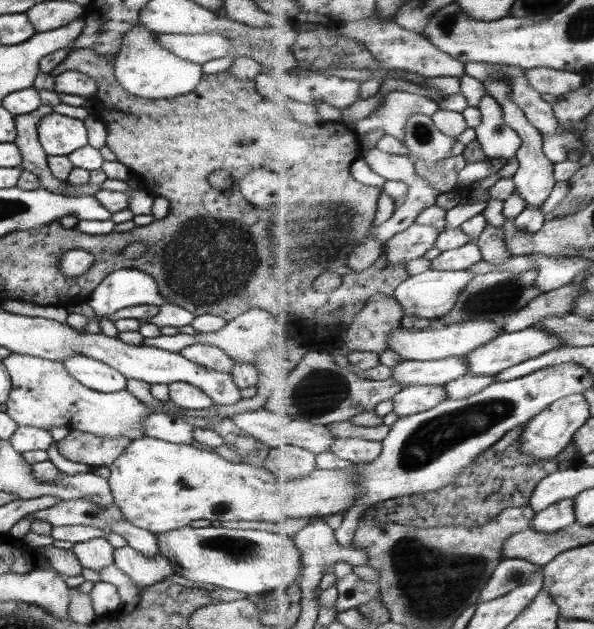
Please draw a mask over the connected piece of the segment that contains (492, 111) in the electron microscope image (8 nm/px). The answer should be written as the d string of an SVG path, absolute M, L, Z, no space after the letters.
M486 95L481 100L479 110L483 115L483 121L475 130L486 156L491 160L517 159L523 140L505 121L503 106L493 96Z

